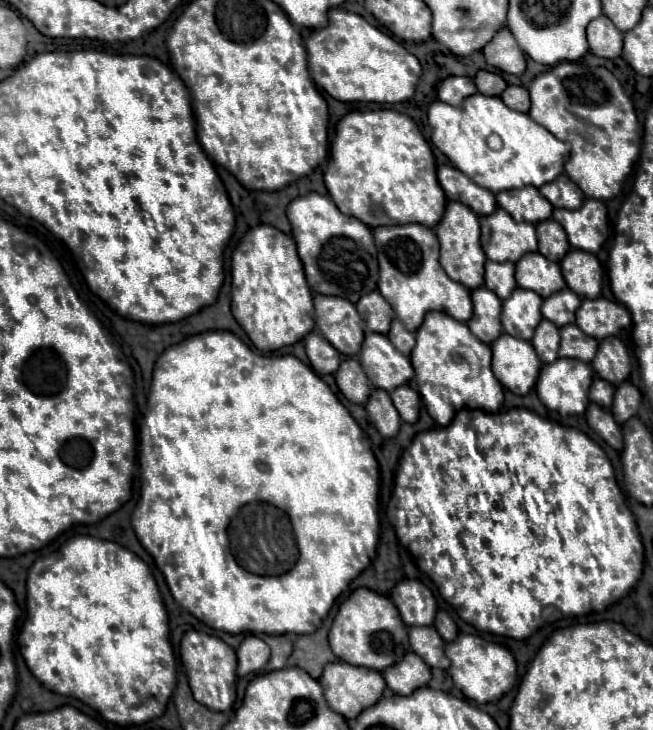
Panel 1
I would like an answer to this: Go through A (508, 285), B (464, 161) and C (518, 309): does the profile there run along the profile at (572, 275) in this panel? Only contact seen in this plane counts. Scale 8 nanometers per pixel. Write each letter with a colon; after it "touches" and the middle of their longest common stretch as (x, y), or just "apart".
A: apart
B: apart
C: apart

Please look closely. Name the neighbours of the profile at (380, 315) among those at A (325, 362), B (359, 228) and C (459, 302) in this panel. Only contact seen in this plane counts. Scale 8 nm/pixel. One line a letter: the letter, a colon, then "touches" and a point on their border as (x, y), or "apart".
A: apart
B: touches (365, 295)
C: touches (386, 301)

